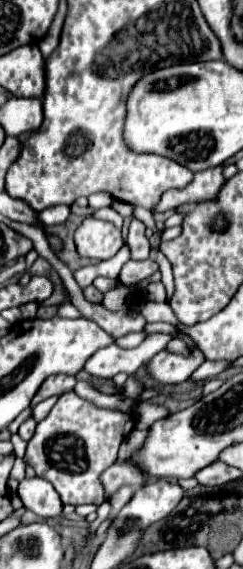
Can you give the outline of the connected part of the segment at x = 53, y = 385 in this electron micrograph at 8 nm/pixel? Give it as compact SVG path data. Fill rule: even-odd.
M52 375L50 379L46 379L46 383L42 383L38 393L34 395L32 407L52 395L64 395L64 393L72 391L74 385L76 385L76 377L72 377L72 375Z

